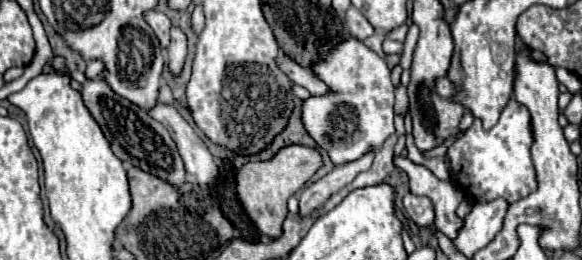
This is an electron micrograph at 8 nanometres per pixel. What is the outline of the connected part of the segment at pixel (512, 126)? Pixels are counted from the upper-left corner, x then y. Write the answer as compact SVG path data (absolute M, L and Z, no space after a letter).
M514 98L504 106L500 120L494 128L484 130L480 120L460 136L450 148L450 170L454 184L462 194L472 202L490 202L494 198L506 198L508 204L514 204L536 190L536 174L530 158L532 144L532 128L530 116L524 106L520 106Z

